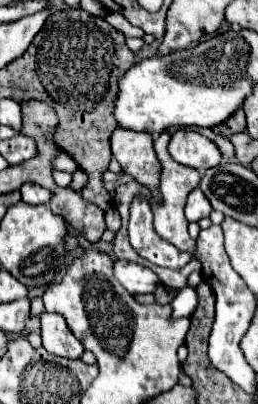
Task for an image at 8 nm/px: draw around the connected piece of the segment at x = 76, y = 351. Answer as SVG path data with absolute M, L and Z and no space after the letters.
M44 311L40 315L40 331L42 331L42 347L48 353L66 359L78 359L84 353L82 343L78 343L78 339L72 335L60 313Z

